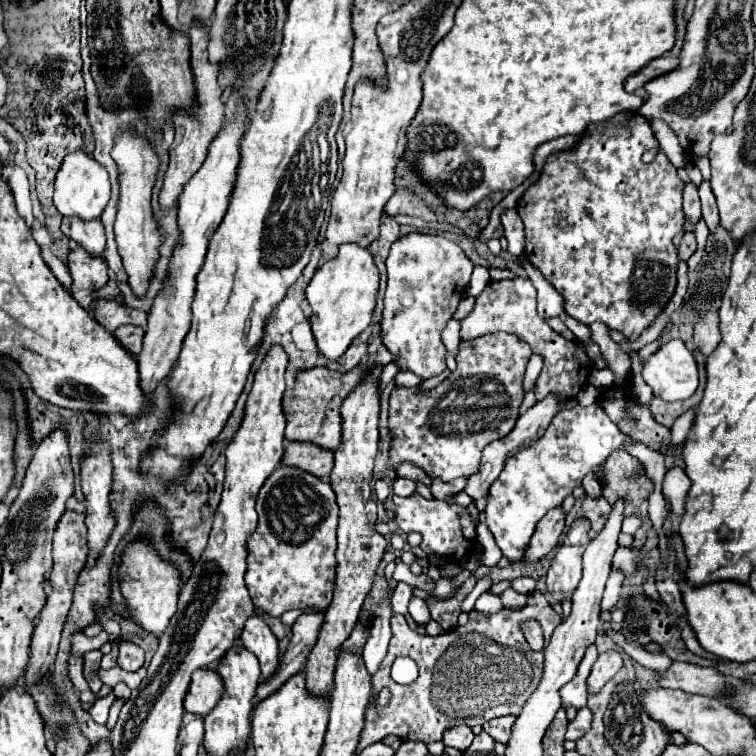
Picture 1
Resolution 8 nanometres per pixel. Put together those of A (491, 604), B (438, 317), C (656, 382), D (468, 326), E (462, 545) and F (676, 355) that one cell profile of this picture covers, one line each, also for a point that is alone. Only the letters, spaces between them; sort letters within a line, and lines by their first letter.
A
B
C F
D
E

